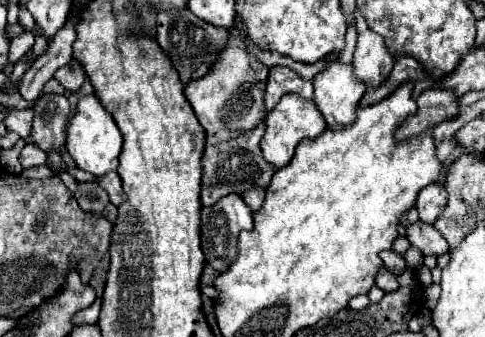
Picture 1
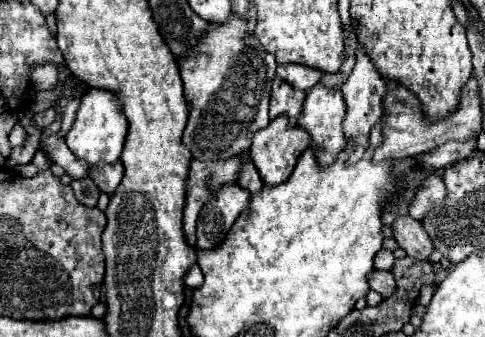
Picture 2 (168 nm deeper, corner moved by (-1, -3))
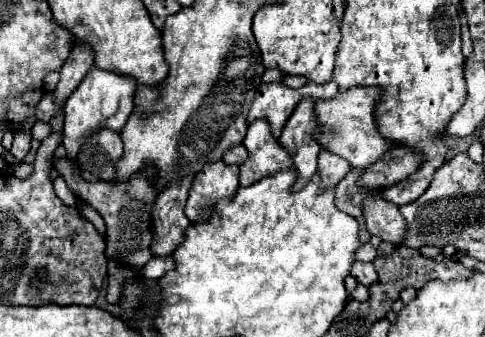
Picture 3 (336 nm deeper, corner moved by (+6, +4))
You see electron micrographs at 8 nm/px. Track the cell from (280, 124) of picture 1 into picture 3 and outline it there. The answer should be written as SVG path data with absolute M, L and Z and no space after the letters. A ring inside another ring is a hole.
M256 119L250 123L244 137L244 147L248 149L248 163L240 167L240 185L252 185L268 175L274 175L284 169L292 169L292 157L284 147L278 145L278 139L270 131L266 119Z

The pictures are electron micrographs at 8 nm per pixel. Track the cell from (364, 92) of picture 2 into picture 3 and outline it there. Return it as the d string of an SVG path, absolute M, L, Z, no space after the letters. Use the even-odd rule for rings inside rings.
M322 149L318 155L318 173L322 177L322 187L334 187L346 173L350 171L350 163L328 149Z

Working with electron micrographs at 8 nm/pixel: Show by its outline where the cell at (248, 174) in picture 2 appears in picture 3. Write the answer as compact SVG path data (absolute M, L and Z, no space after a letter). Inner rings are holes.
M238 145L236 149L228 149L228 153L224 153L224 163L226 165L242 165L248 159L248 151L244 145Z

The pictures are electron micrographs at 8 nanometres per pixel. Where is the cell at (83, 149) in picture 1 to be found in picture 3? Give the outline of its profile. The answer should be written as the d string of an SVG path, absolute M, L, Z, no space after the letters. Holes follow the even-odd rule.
M96 67L88 71L84 81L78 85L78 89L68 97L64 105L64 141L62 143L68 151L68 157L76 157L80 147L86 143L86 139L92 133L98 133L100 129L112 129L120 133L134 111L134 95L136 95L136 83L132 83L130 77L104 73L102 69L96 69Z

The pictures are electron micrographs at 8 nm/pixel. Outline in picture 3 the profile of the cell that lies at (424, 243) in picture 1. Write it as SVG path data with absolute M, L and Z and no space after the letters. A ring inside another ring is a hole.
M370 197L368 201L364 201L364 215L368 231L372 235L378 235L382 241L400 245L406 239L408 223L394 203L382 197Z

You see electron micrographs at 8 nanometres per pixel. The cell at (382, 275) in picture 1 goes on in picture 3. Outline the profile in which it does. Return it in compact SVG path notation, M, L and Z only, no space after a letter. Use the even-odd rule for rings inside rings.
M356 261L356 263L352 265L350 275L352 275L358 283L362 283L362 285L366 285L366 287L370 287L370 285L378 279L378 273L376 273L374 265L372 265L372 263L362 263L362 261Z

